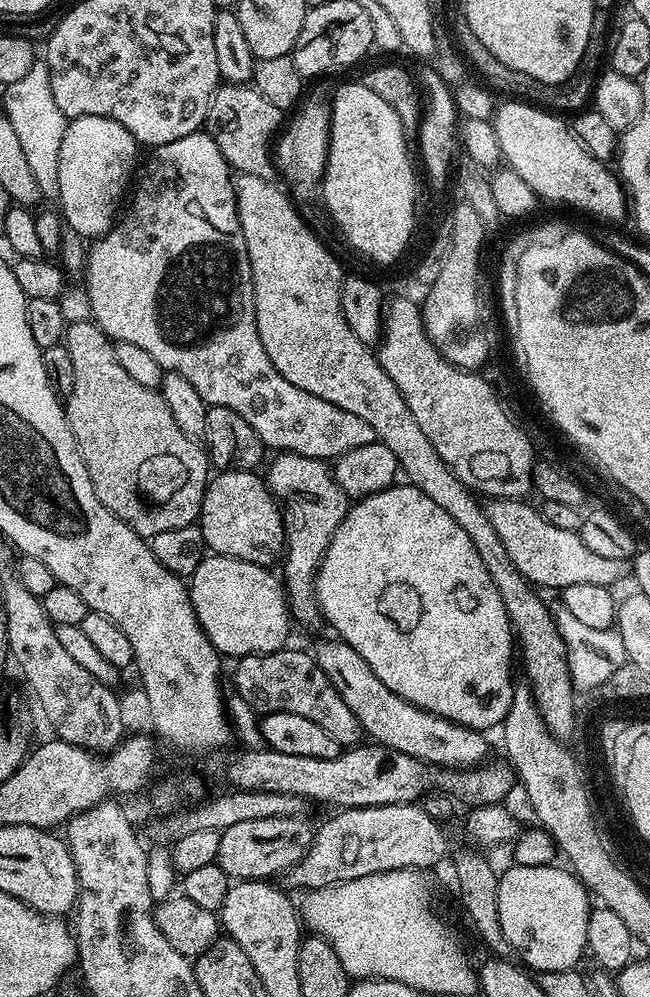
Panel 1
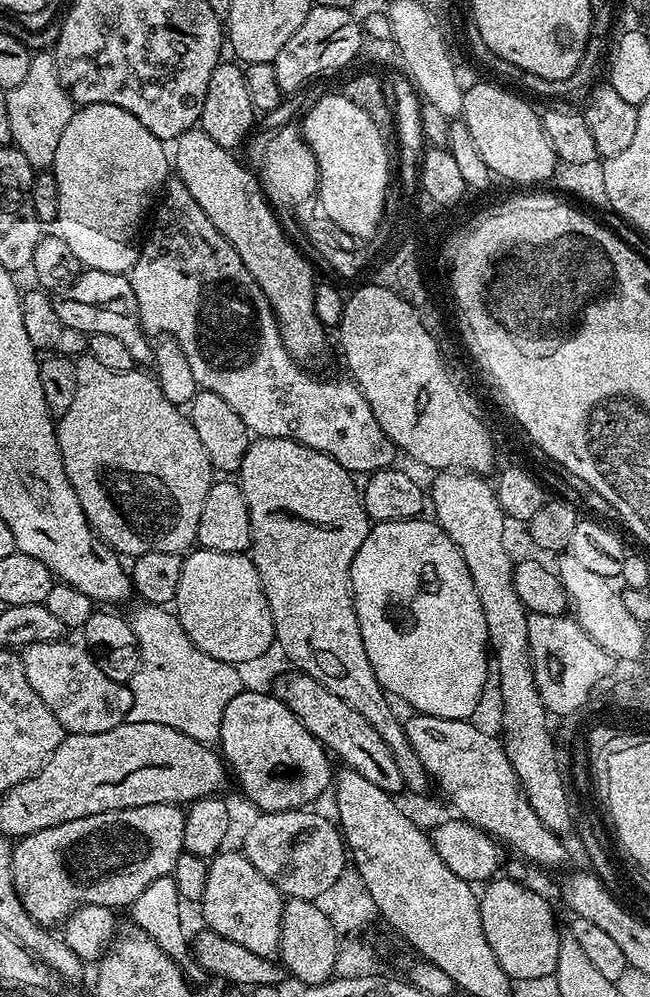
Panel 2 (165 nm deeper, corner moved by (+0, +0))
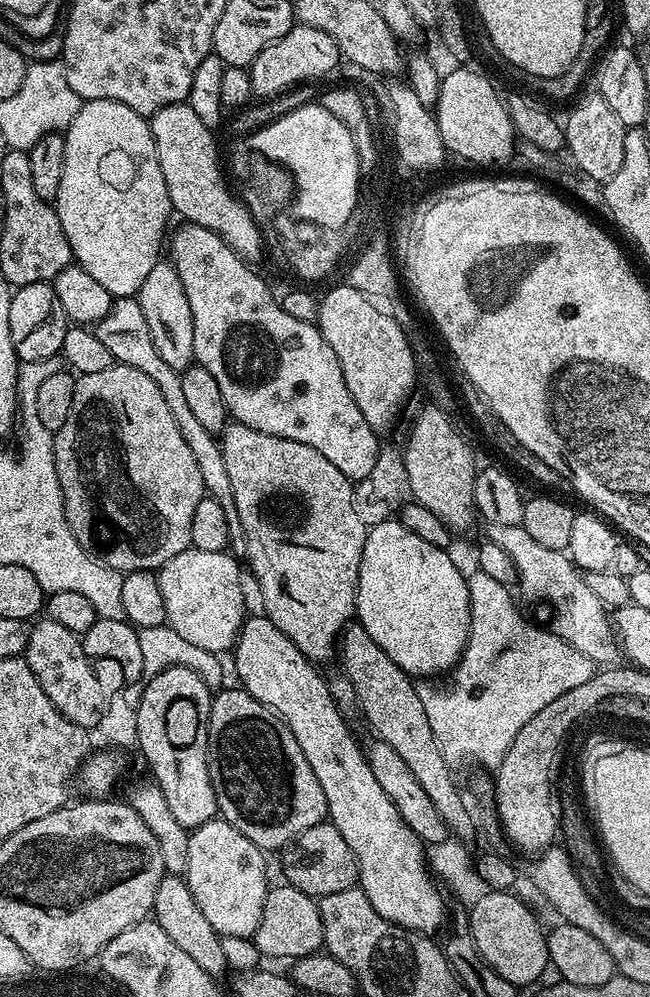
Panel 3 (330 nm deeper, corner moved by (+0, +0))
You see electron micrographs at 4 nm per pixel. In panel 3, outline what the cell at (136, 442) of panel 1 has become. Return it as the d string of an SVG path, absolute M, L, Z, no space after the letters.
M113 362L109 368L101 370L99 374L77 375L74 402L70 406L66 423L55 433L53 448L58 482L62 486L64 509L66 518L70 522L70 530L74 530L74 538L78 538L80 545L97 560L125 574L146 572L160 569L163 564L170 562L170 558L174 558L174 554L182 554L191 545L190 522L194 519L194 509L198 507L198 502L206 496L202 474L198 470L194 453L191 452L190 446L186 446L182 433L178 431L178 422L174 422L174 414L170 414L170 406L166 406L166 398L162 398L162 390L158 390L158 386L154 386L154 382L150 382L150 378L142 374L142 370Z

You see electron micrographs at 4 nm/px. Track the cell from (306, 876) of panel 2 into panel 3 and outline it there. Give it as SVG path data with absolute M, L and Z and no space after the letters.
M330 822L310 826L310 830L296 837L293 843L283 849L282 856L284 856L283 879L308 896L319 898L357 887L360 867L356 864L350 846L346 846L346 838L342 838L342 834L338 834L338 830Z

